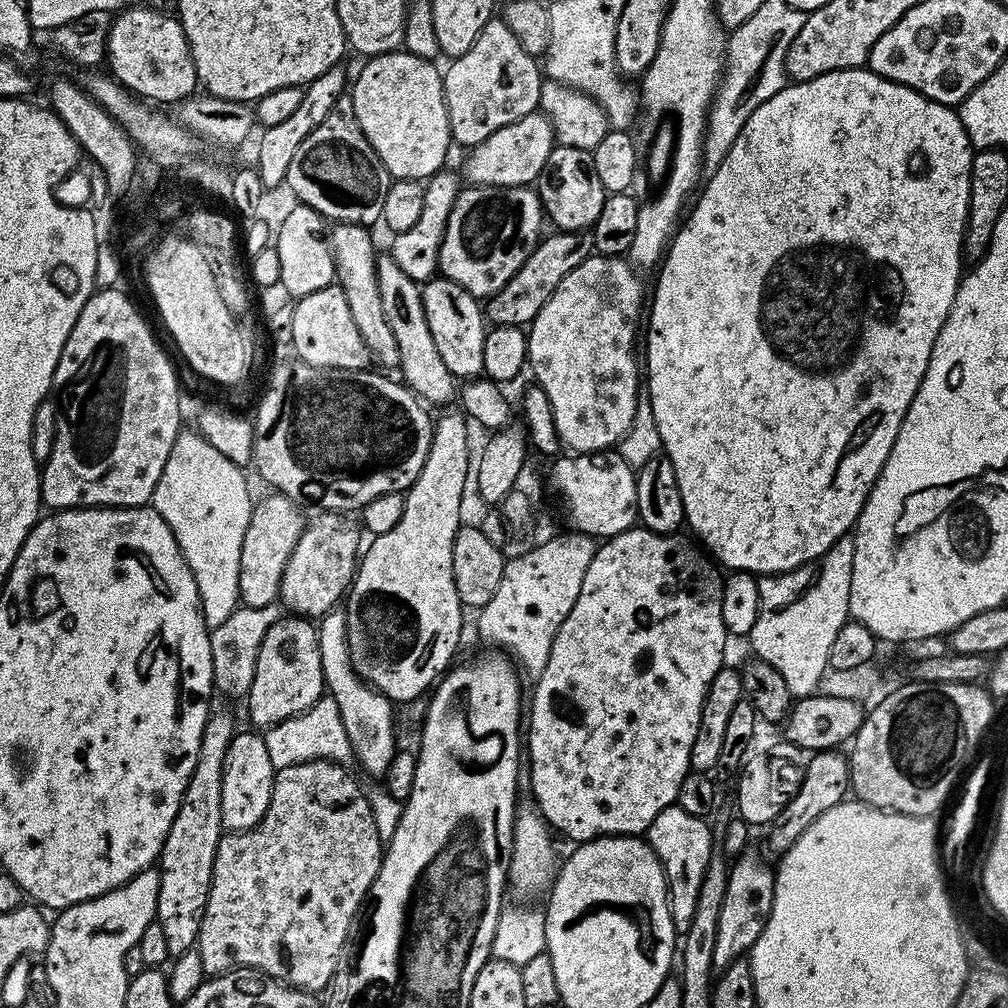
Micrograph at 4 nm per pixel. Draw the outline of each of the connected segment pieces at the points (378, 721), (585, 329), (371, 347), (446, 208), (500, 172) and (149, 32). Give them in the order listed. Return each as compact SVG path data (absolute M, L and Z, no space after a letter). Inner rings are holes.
M343 611L327 612L319 621L318 631L326 692L334 698L334 702L338 702L338 714L342 714L342 726L346 726L346 738L350 738L355 763L360 763L370 775L384 778L398 751L396 716L392 713L393 701L371 684L367 684L352 668L348 653L346 615Z
M593 254L587 256L562 282L558 282L558 290L550 294L546 306L538 310L538 314L532 319L528 333L528 363L527 367L532 368L536 375L535 383L546 394L550 400L550 410L554 414L554 426L560 439L561 445L572 454L600 454L613 446L619 445L621 438L628 433L634 422L634 410L638 406L638 398L642 395L642 372L636 369L636 331L642 328L642 313L646 308L646 296L644 300L644 284L639 280L637 269L628 263L627 259L618 256L602 256Z
M336 224L331 229L332 256L336 260L335 283L346 294L346 306L350 306L350 314L354 318L354 326L358 326L358 334L362 334L362 342L366 342L371 359L376 360L385 369L395 369L400 362L398 342L394 342L394 334L384 317L382 310L382 294L378 294L378 278L376 262L378 251L367 227L362 224Z
M441 170L428 177L424 184L424 197L422 198L422 214L414 226L405 232L397 232L391 237L392 249L390 255L394 262L398 262L398 270L406 274L408 280L427 282L437 275L440 263L438 250L442 242L442 234L446 230L446 222L450 218L450 210L460 193L462 180L449 170Z
M539 111L531 112L529 116L522 117L510 126L502 126L502 130L494 130L490 138L473 146L467 153L468 161L464 164L464 172L462 171L463 179L469 185L486 188L523 188L535 185L553 147L552 124L548 117Z
M130 6L113 19L108 35L106 64L107 67L112 67L111 75L129 92L135 92L145 101L155 102L157 105L179 105L189 99L198 88L194 58L179 19L175 15L154 11L147 6Z

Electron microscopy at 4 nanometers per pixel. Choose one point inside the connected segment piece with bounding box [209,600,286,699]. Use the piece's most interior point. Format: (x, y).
(234, 645)

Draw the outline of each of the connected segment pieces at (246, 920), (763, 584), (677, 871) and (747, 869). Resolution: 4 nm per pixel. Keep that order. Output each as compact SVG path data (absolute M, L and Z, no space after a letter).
M311 760L302 762L298 766L286 766L279 769L274 782L274 790L270 794L270 806L258 822L245 832L228 832L221 836L218 850L214 858L214 874L210 886L210 898L206 902L206 914L202 914L202 930L196 939L196 946L202 954L202 966L209 977L220 976L224 972L231 972L233 968L255 968L256 971L267 974L272 978L279 978L287 987L301 988L303 992L320 994L332 982L332 975L340 961L340 954L348 937L361 915L368 899L368 891L380 869L382 859L382 841L378 834L378 826L374 826L374 814L370 810L365 789L348 773L349 769L342 764L335 764L332 760Z
M855 535L843 536L817 560L806 562L789 572L764 574L758 579L758 618L750 633L752 648L756 651L753 653L782 674L782 682L786 682L793 698L813 695L819 689L816 687L820 679L824 672L829 671L830 646L834 646L838 630L842 630L842 626L850 619L850 574L854 574L855 541Z
M678 806L662 810L654 822L650 822L646 839L660 860L664 877L668 883L668 905L672 921L677 933L690 930L690 922L694 918L694 910L698 910L698 890L702 890L702 878L706 874L706 866L714 855L712 848L712 832L708 829L709 821L702 816L686 814Z
M752 850L745 851L729 867L726 898L722 898L722 910L718 918L718 938L714 941L713 969L726 969L735 960L747 957L770 918L770 910L774 906L776 874L773 865L768 865L769 861L763 855L760 856L755 856Z

